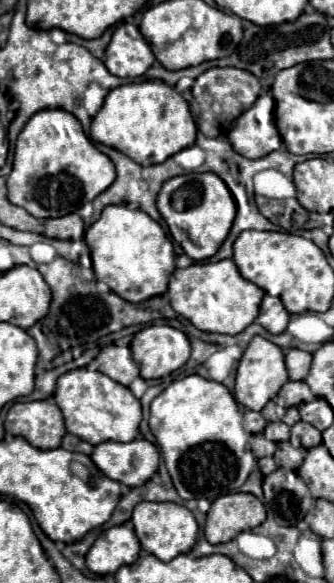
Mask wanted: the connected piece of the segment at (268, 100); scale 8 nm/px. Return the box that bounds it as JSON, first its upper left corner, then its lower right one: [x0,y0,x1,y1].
[229,92,281,160]

